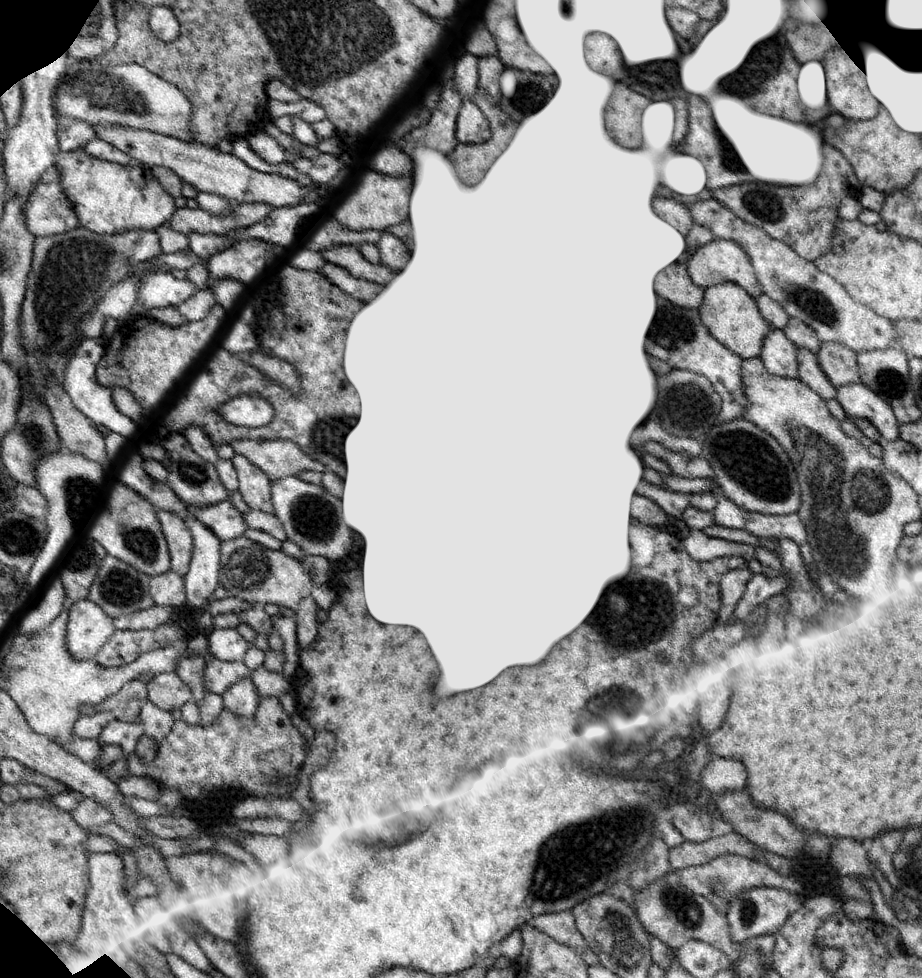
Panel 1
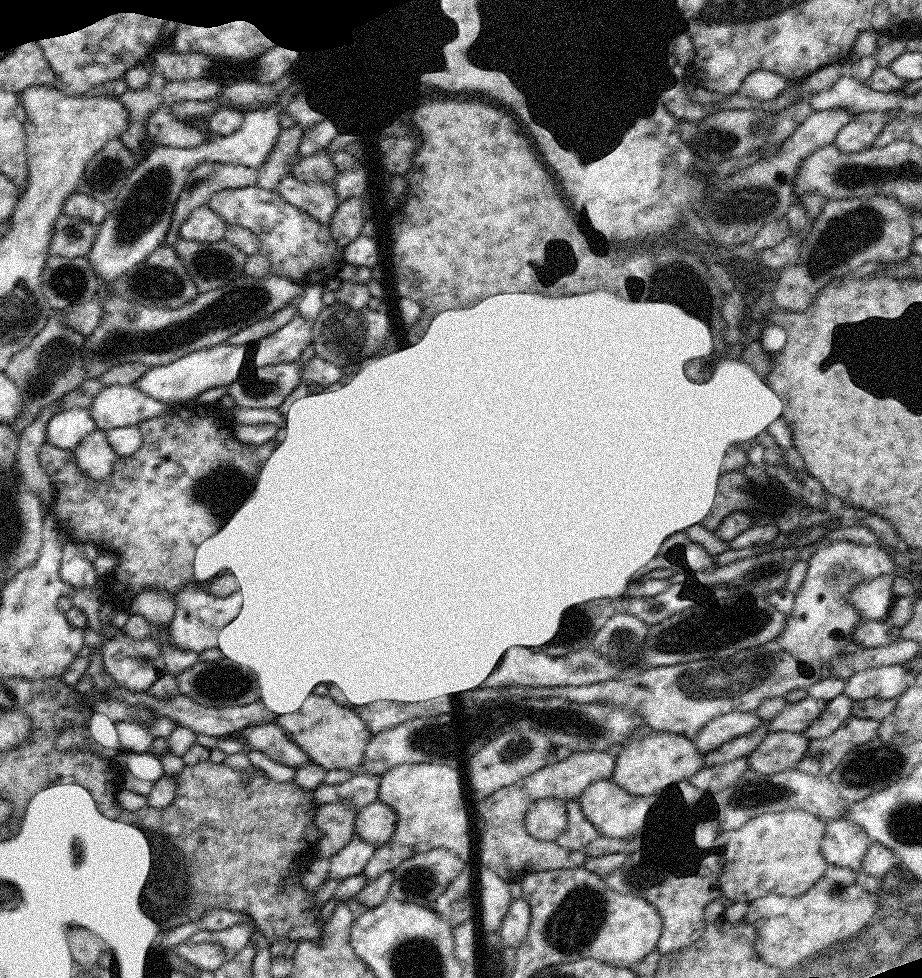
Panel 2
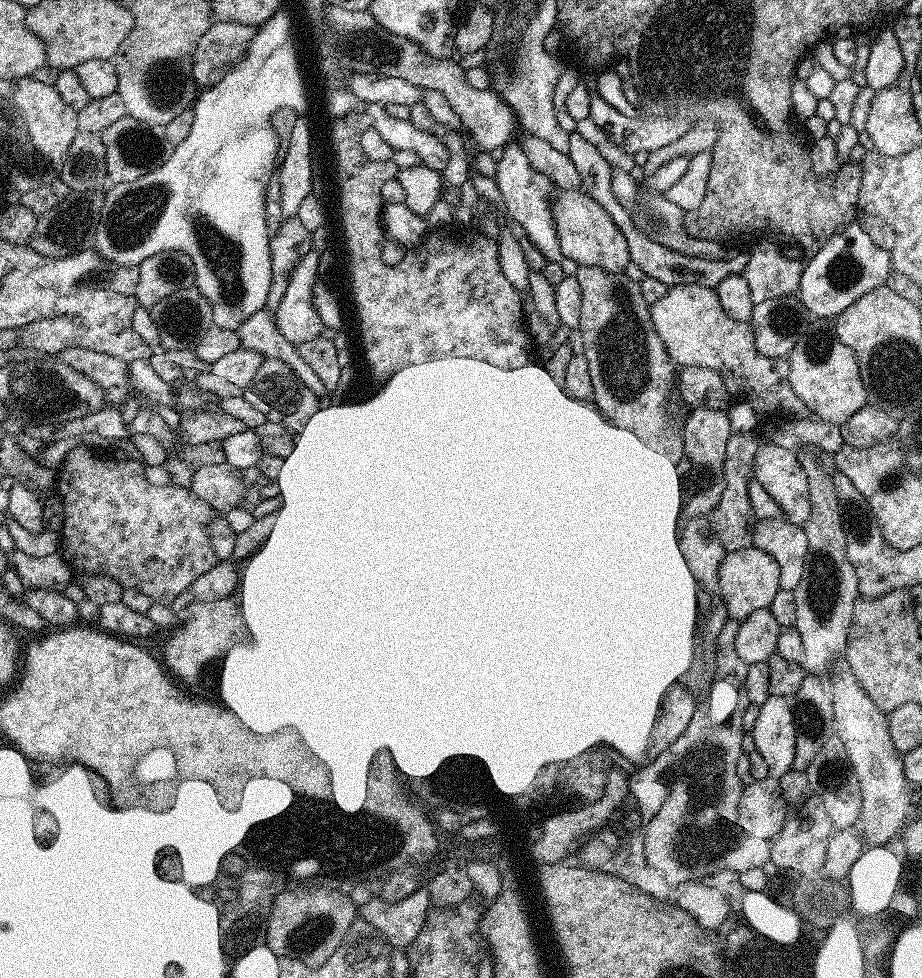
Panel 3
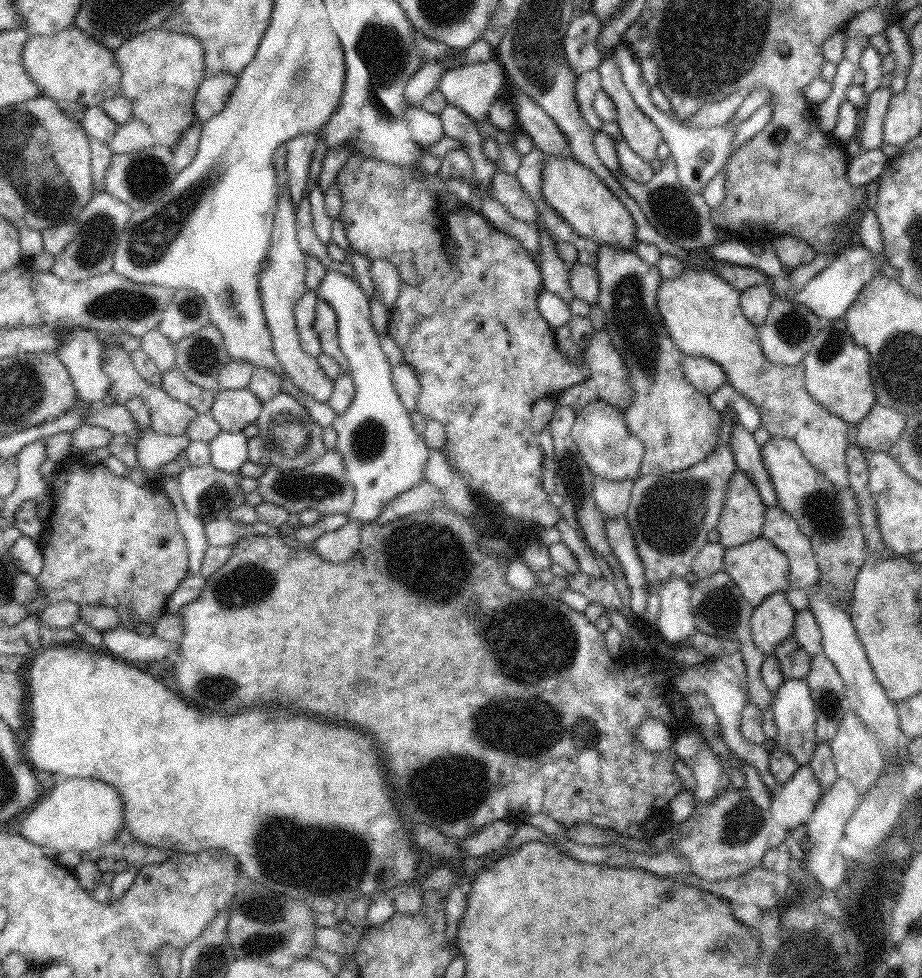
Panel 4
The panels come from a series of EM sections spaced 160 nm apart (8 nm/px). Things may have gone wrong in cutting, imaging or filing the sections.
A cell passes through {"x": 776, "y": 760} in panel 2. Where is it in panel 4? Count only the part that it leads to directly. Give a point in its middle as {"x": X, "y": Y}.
{"x": 796, "y": 663}

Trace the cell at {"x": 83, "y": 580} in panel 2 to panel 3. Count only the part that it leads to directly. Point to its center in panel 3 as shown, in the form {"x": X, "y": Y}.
{"x": 399, "y": 134}

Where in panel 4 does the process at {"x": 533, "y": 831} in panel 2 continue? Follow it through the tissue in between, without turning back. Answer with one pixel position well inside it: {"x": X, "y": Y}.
{"x": 831, "y": 520}

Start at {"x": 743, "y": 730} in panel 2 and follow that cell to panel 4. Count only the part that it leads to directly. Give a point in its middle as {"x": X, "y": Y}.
{"x": 773, "y": 622}

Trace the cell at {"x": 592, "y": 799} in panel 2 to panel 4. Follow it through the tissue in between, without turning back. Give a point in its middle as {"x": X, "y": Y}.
{"x": 780, "y": 530}

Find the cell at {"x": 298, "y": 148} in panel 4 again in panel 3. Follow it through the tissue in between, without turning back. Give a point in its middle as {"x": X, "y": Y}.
{"x": 295, "y": 170}

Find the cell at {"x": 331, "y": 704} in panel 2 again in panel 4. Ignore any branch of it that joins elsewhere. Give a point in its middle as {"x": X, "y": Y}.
{"x": 589, "y": 207}

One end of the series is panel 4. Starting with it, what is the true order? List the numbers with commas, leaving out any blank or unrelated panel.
4, 3, 1, 2

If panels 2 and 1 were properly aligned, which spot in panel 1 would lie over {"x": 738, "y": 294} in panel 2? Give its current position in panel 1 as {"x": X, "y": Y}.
{"x": 656, "y": 771}

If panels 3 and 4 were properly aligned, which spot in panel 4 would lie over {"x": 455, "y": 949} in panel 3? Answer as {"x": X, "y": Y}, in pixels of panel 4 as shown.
{"x": 414, "y": 961}

